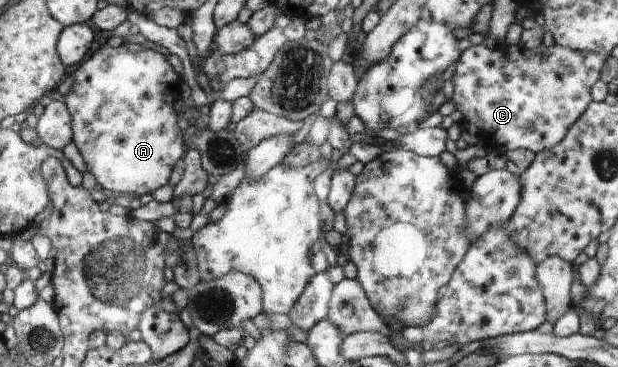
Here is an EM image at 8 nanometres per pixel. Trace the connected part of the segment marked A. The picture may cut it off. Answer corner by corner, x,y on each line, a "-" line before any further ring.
104,45
96,48
84,63
71,71
72,87
64,96
64,103
71,113
73,142
82,155
87,171
96,178
98,187
115,196
142,197
156,195
160,187
172,183
176,163
184,163
188,145
184,130
180,129
180,112
176,103
184,95
183,81
172,67
172,59
160,51
132,51
122,46

